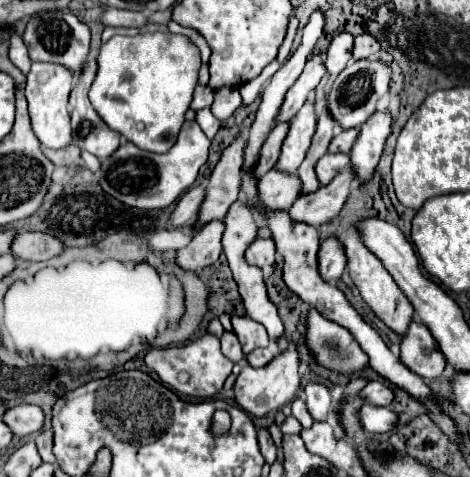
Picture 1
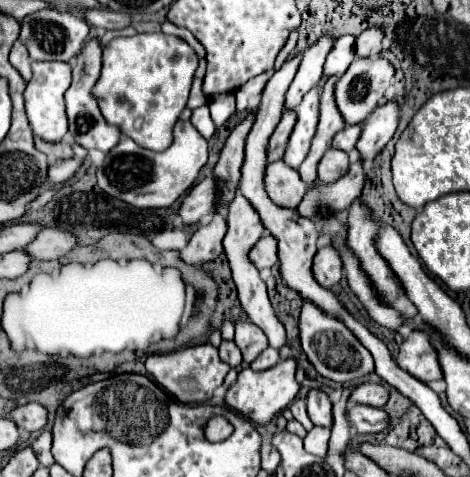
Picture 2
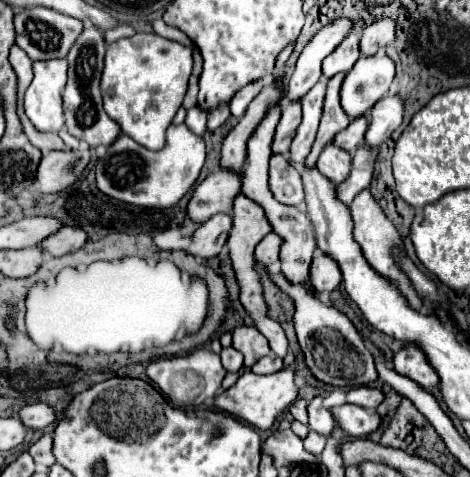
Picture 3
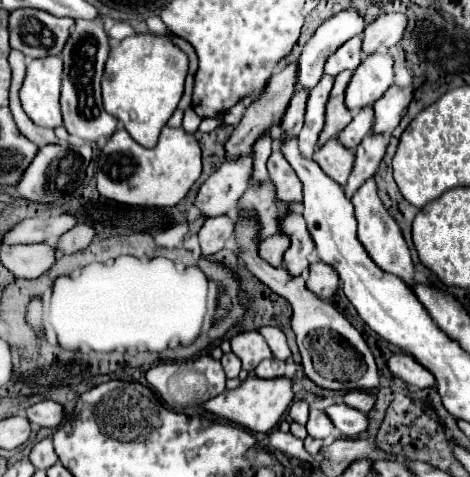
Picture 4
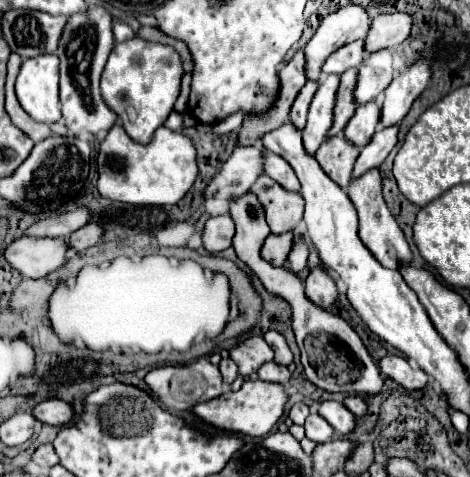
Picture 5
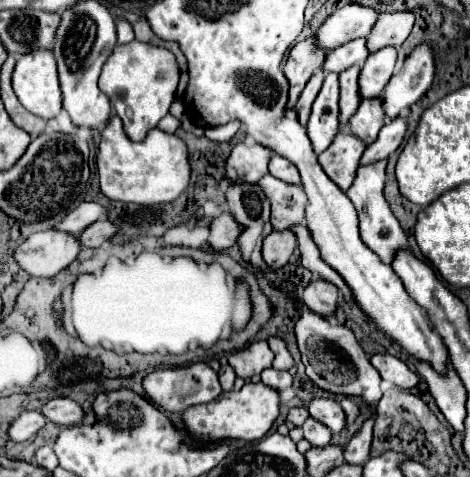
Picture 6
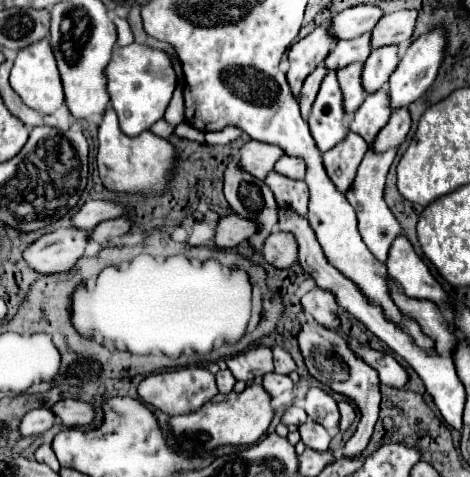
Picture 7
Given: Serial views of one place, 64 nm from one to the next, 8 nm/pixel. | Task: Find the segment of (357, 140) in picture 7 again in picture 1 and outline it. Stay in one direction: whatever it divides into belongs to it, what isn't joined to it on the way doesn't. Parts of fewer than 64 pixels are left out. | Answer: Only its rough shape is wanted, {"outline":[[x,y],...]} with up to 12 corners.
{"outline":[[324,154],[316,164],[320,184],[350,164],[348,154]]}

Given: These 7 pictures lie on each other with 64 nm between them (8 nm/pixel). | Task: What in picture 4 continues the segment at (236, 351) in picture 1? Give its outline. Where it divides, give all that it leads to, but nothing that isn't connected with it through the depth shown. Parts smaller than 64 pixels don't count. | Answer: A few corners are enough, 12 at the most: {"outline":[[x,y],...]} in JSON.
{"outline":[[232,352],[220,362],[226,378],[238,378],[240,360]]}

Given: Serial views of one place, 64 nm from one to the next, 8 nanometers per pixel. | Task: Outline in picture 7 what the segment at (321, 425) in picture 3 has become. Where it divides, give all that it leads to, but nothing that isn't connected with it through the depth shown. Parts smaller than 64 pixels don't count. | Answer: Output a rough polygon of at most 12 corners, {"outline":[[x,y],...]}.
{"outline":[[306,420],[300,436],[306,448],[324,452],[330,446],[330,432]]}

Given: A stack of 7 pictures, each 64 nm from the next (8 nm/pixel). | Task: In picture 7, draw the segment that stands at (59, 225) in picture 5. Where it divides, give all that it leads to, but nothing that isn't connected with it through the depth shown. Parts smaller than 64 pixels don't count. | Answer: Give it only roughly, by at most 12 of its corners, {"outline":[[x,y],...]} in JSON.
{"outline":[[88,200],[72,226],[92,230],[96,224],[124,214],[114,200]]}

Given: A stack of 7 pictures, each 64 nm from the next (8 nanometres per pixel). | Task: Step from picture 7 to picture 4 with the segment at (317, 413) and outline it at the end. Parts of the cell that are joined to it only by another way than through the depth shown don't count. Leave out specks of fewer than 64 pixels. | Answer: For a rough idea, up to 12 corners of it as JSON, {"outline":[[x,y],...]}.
{"outline":[[332,404],[326,416],[344,436],[366,430],[368,418],[346,404]]}

